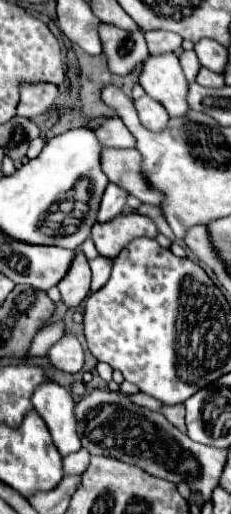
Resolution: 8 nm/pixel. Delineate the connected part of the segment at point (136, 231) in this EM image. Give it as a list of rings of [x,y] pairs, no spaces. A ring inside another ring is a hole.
[[[123,212],[115,216],[115,220],[109,220],[107,224],[95,224],[91,238],[99,250],[101,256],[115,258],[133,238],[149,236],[155,238],[157,226],[149,216],[137,214],[137,212]]]

